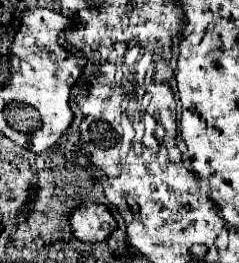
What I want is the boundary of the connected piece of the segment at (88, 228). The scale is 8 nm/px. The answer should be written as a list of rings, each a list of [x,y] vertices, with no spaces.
[[[80,203],[70,213],[70,227],[76,239],[84,243],[104,241],[114,229],[116,221],[102,203]]]

